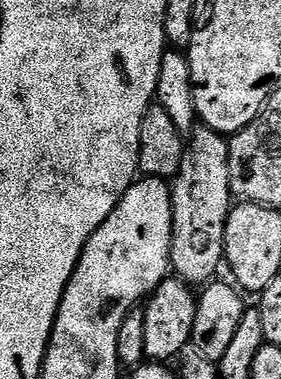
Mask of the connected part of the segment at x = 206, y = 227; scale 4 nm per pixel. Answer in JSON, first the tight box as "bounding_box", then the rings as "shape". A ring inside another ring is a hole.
{"bounding_box":[169,128,235,286],"shape":[[[194,128],[187,140],[181,171],[171,181],[173,233],[169,251],[172,275],[190,286],[208,285],[223,268],[225,231],[235,200],[230,186],[229,140],[210,128]]]}

